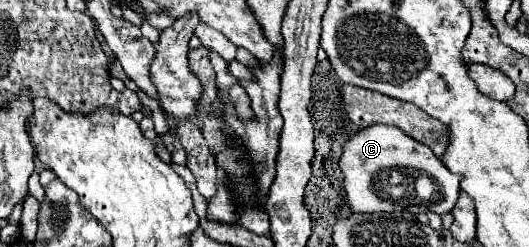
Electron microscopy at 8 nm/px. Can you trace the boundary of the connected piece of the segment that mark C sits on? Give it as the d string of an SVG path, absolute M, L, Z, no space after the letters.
M375 123L369 125L367 129L359 129L349 141L343 143L343 155L339 159L339 167L343 171L343 179L345 179L345 193L347 193L347 205L351 209L351 213L389 213L393 211L393 207L397 209L395 201L389 199L381 199L377 195L377 191L373 189L373 173L379 171L389 171L389 169L419 169L423 173L427 173L441 189L435 197L429 199L429 203L419 203L421 211L433 211L437 215L449 213L459 197L459 181L461 175L451 173L445 163L423 143L415 141L413 137L405 135L401 129L397 127L389 127L383 123Z

